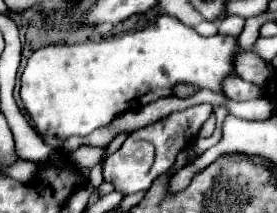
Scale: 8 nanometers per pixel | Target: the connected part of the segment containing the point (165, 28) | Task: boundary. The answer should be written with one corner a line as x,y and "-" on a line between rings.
159,16
155,24
136,32
127,32
113,40
89,42
77,46
45,46
31,54
21,76
21,100
41,134
51,134
59,138
69,136
89,136
95,128
107,126
117,114
135,110
159,98
175,96
179,84
191,86
195,90
211,90
223,94
223,80
227,76
237,76
233,68
235,56
241,52
237,38
215,34
199,36
193,28
185,26
173,16

